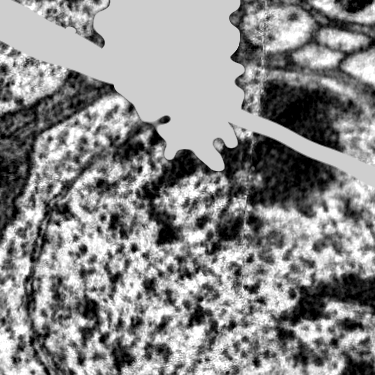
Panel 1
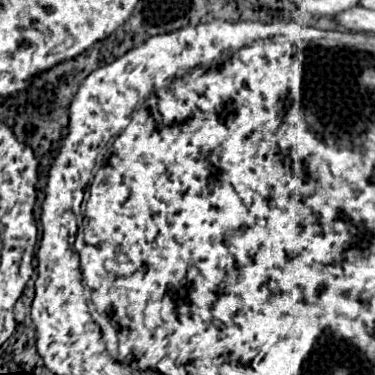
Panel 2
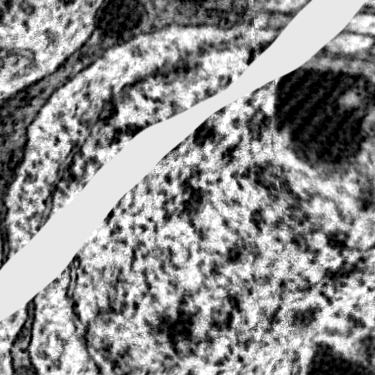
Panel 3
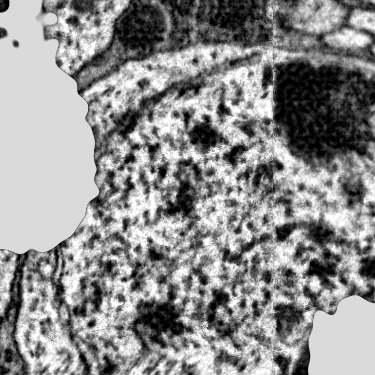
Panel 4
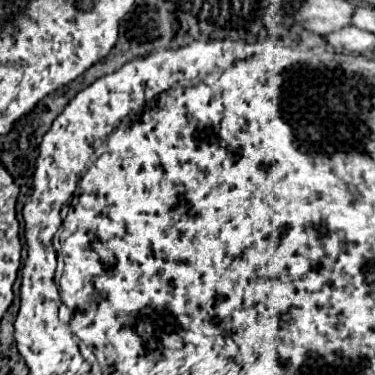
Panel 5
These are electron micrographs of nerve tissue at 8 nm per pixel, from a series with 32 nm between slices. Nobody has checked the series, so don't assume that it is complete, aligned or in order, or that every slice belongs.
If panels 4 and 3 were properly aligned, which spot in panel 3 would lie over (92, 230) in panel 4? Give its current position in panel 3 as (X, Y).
(102, 240)

